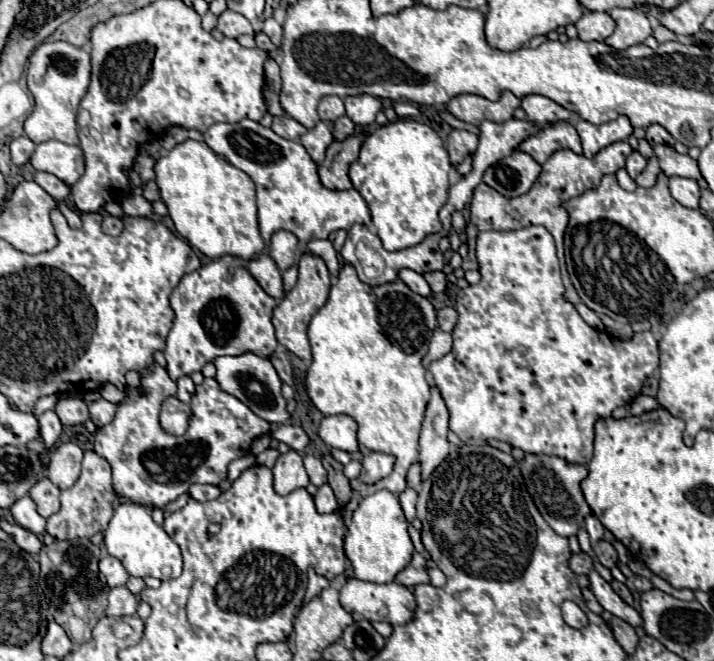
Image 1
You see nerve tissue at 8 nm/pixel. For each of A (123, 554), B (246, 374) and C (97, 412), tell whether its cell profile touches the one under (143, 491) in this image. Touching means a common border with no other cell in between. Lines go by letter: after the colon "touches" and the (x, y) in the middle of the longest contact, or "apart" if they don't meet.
A: touches (140, 505)
B: touches (242, 402)
C: touches (112, 420)

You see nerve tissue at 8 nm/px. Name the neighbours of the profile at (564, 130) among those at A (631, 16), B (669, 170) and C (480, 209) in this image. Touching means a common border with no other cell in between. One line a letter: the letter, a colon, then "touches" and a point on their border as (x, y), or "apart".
A: apart
B: apart
C: touches (563, 148)

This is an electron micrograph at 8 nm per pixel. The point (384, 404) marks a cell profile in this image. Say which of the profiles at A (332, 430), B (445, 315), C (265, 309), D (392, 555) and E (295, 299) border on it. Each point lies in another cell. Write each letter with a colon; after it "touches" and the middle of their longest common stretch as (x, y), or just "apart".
A: touches (353, 420)
B: touches (436, 318)
C: apart
D: touches (389, 490)
E: touches (309, 323)

